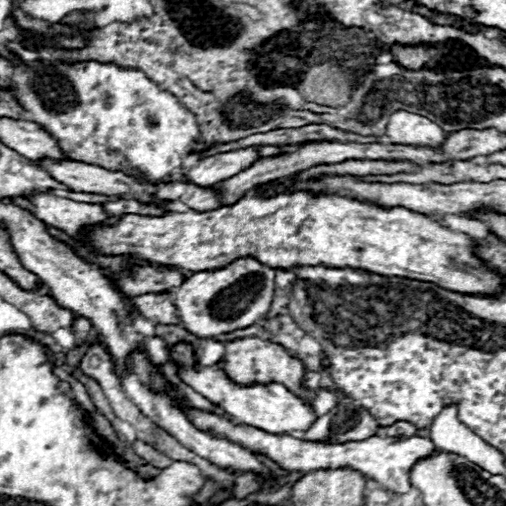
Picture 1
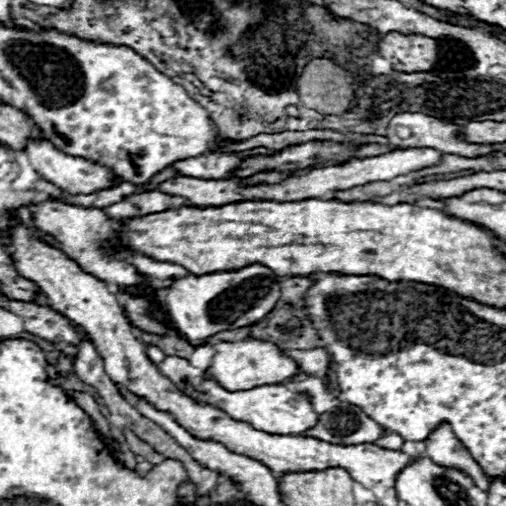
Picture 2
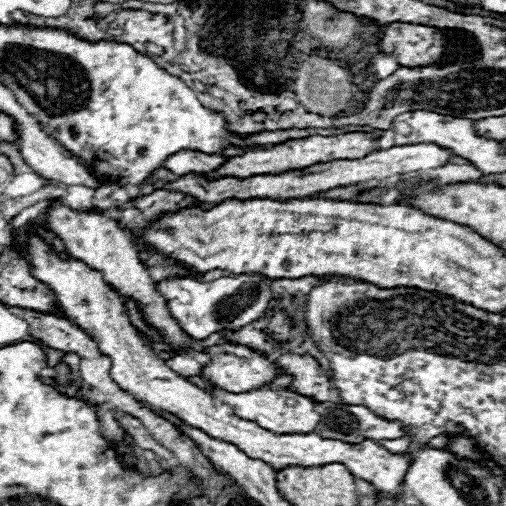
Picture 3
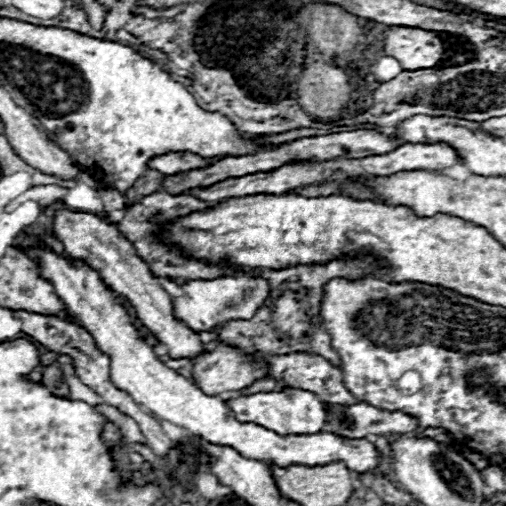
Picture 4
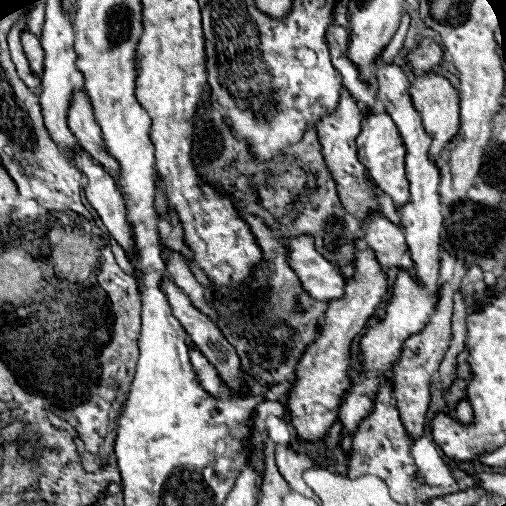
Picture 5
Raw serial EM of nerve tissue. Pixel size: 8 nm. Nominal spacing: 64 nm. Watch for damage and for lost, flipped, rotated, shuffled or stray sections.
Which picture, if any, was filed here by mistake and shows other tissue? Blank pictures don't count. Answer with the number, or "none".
none

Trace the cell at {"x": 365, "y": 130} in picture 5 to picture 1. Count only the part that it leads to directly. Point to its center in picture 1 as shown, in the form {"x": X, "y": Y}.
{"x": 272, "y": 407}

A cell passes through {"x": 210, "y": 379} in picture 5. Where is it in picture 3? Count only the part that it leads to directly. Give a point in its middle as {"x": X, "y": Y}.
{"x": 184, "y": 162}

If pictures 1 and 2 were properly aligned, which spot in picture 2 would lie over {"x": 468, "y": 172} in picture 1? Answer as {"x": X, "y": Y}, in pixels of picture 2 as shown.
{"x": 467, "y": 163}

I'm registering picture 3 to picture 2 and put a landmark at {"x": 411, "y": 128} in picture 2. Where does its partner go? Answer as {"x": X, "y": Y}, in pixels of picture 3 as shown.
{"x": 412, "y": 125}

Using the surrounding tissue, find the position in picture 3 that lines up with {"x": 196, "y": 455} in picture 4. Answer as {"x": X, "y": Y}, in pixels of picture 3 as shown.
{"x": 203, "y": 451}

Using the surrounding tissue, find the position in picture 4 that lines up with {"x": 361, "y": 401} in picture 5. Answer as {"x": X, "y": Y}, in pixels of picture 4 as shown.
{"x": 73, "y": 290}

